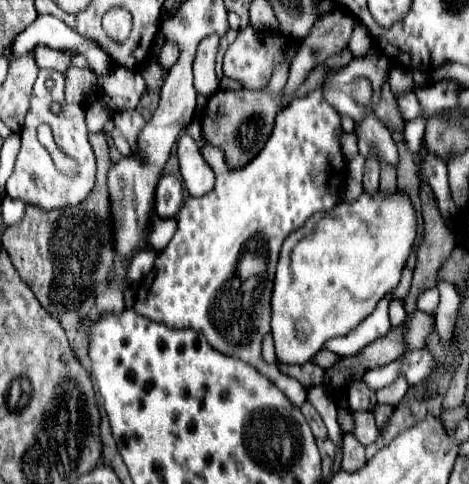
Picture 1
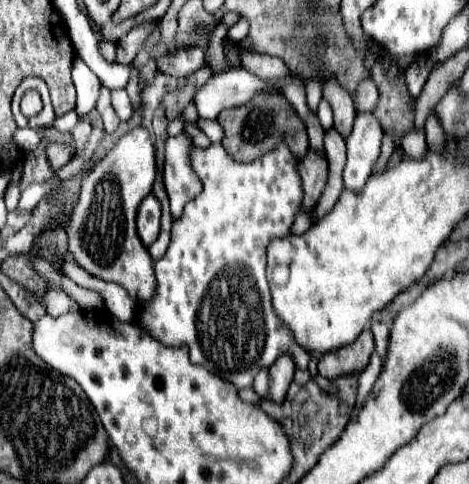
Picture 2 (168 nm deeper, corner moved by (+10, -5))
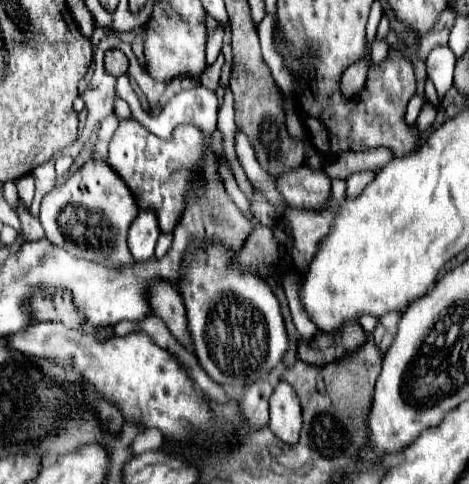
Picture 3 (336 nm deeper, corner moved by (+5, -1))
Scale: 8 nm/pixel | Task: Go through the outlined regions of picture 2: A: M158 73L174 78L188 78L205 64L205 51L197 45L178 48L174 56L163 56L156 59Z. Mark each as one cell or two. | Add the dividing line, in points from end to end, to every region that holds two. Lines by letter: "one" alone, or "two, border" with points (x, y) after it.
A: one

